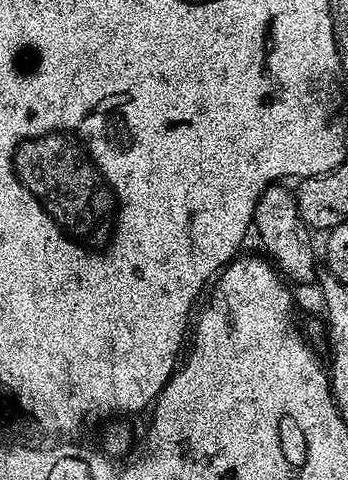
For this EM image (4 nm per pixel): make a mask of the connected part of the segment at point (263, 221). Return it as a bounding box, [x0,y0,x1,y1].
[252,183,320,285]

